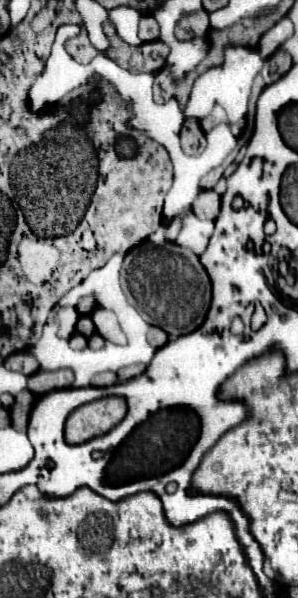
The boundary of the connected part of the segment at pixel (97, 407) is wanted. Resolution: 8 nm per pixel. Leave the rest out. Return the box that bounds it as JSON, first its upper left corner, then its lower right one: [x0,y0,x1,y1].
[65,397,127,445]

